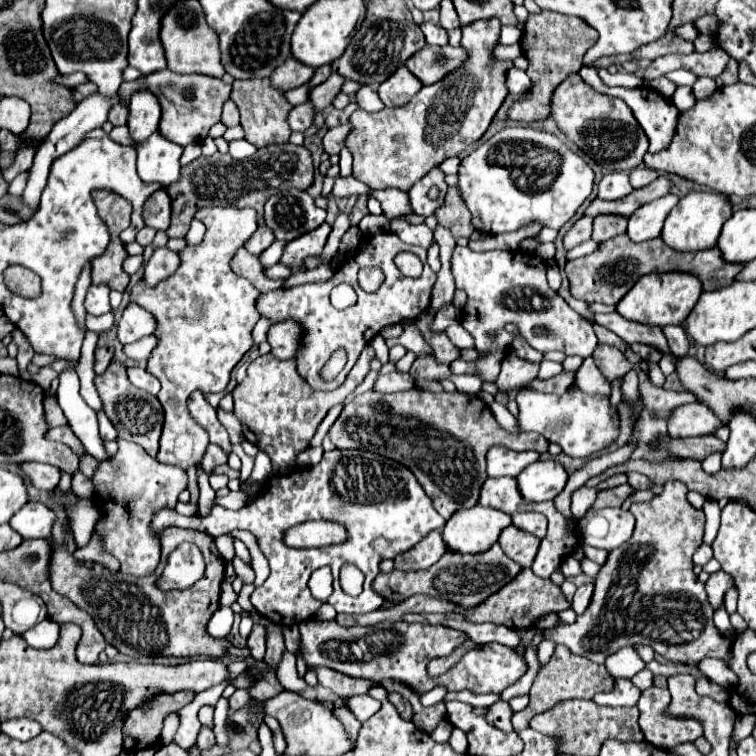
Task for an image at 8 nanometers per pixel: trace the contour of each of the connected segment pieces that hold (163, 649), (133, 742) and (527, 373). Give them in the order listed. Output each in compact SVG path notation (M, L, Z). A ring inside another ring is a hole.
M167 528L161 535L161 562L157 570L147 578L133 578L123 576L121 572L113 574L99 564L83 564L73 558L63 546L55 546L53 560L51 560L51 586L55 592L69 598L73 604L83 608L95 618L101 634L109 644L113 644L121 654L129 658L171 658L171 638L183 640L179 646L179 656L209 656L219 658L229 652L233 646L229 640L215 640L207 636L205 622L209 620L211 612L219 608L221 596L221 582L225 580L225 560L221 558L215 542L209 534L199 530L183 530L183 528ZM189 540L199 546L205 558L205 574L203 578L185 588L185 590L169 590L163 592L155 582L159 580L161 572L167 563L171 552L180 541Z
M177 692L171 696L157 696L151 704L135 708L127 714L123 726L123 746L125 750L143 750L159 740L163 730L163 720L169 712L177 712L193 700L195 692Z
M507 354L501 366L501 374L495 380L495 386L499 388L499 392L511 392L511 390L525 388L535 378L537 370L539 370L539 364L521 360L515 354Z

